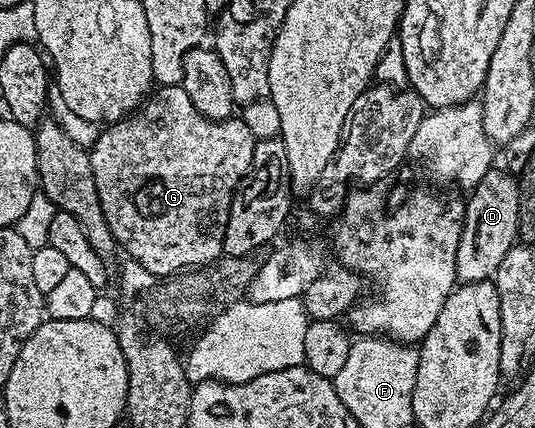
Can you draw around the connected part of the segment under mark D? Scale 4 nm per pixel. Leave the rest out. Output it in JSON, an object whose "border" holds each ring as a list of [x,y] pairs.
{"border":[[[492,170],[481,182],[470,189],[463,213],[463,233],[457,246],[457,270],[455,279],[459,284],[472,284],[491,280],[501,258],[509,254],[519,240],[519,181],[507,172]]]}

